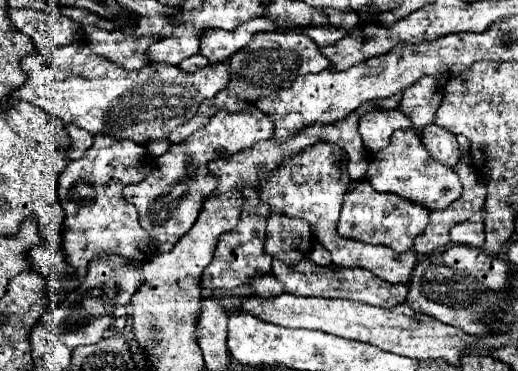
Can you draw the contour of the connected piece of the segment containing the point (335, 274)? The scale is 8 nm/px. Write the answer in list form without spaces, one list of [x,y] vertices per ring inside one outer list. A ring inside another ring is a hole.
[[[309,258],[301,260],[299,266],[281,264],[273,260],[273,276],[285,286],[285,292],[295,296],[323,296],[323,298],[347,298],[365,302],[371,306],[385,306],[391,308],[399,302],[405,302],[407,286],[405,284],[389,284],[373,276],[373,272],[365,268],[337,268],[337,266],[317,266]]]

